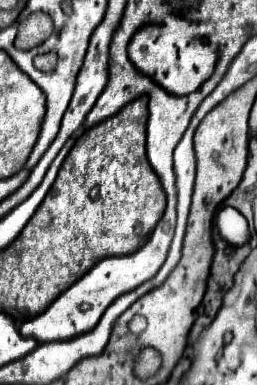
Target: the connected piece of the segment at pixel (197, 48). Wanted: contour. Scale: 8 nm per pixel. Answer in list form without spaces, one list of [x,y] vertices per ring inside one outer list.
[[[147,24],[129,42],[129,60],[137,66],[139,72],[153,78],[169,94],[187,96],[195,92],[215,70],[217,48],[211,46],[197,30],[189,34],[179,34],[173,24]]]

